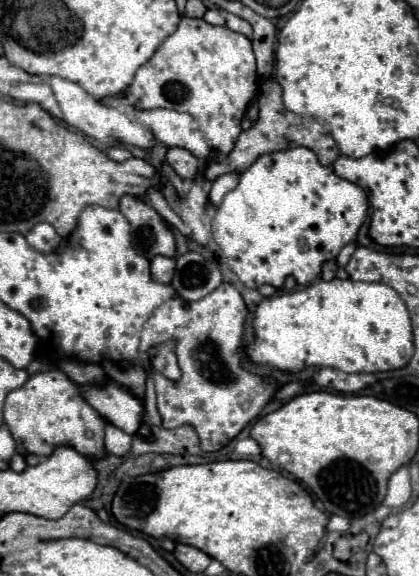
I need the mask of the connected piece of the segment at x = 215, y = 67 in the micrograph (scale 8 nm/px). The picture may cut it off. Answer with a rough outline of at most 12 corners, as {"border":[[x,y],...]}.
{"border":[[204,19],[178,29],[136,71],[128,113],[198,119],[228,155],[256,89],[244,35]]}

